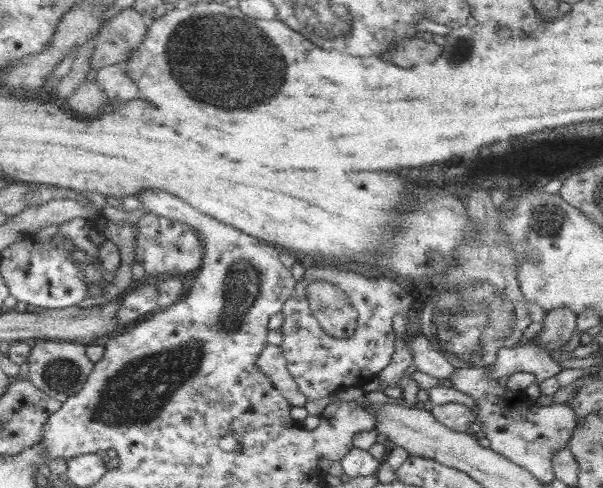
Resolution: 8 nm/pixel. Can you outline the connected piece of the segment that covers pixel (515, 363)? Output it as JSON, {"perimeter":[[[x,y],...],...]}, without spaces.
{"perimeter":[[[532,339],[521,345],[498,348],[497,358],[486,366],[489,370],[487,377],[491,379],[497,380],[500,376],[514,372],[530,372],[536,382],[553,377],[560,367],[554,356],[548,354]]]}

